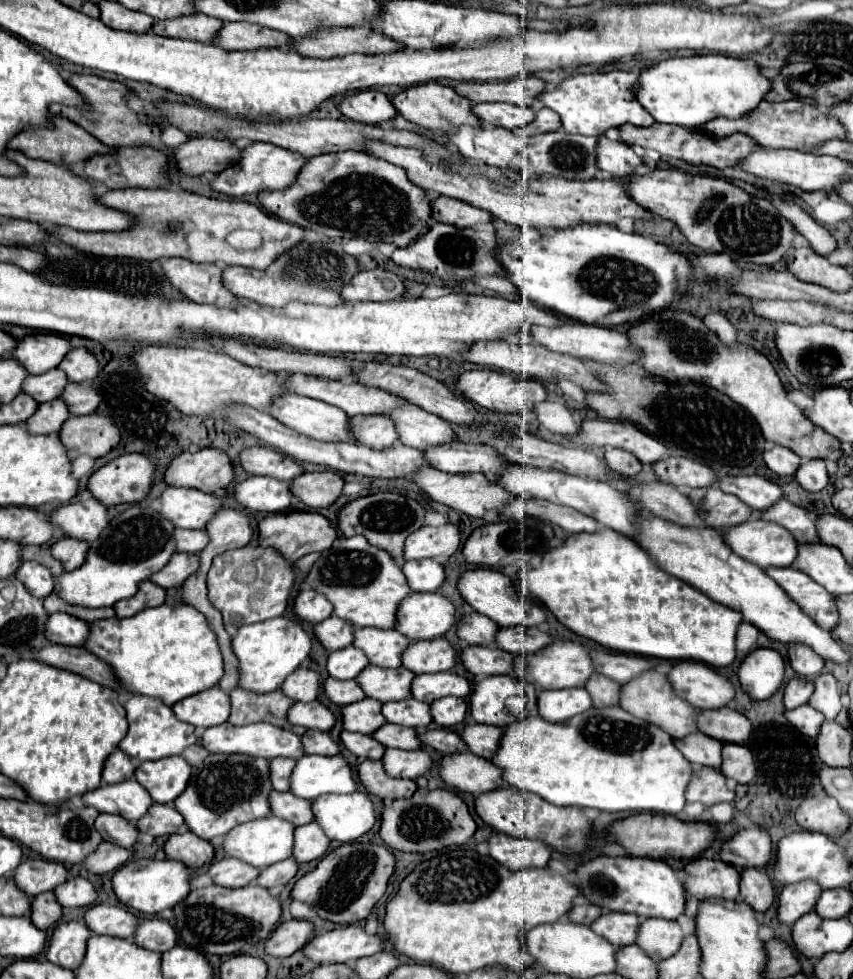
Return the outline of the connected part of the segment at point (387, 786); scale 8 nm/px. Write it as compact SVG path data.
M362 761L358 765L358 775L366 791L382 799L410 799L418 789L412 779L394 779L386 775L382 761Z

